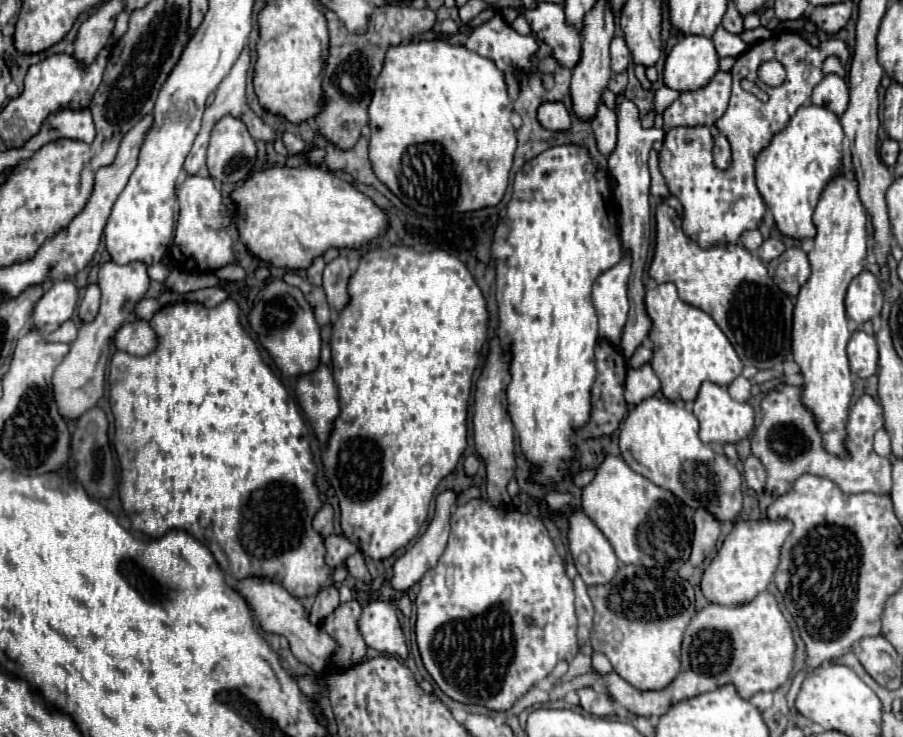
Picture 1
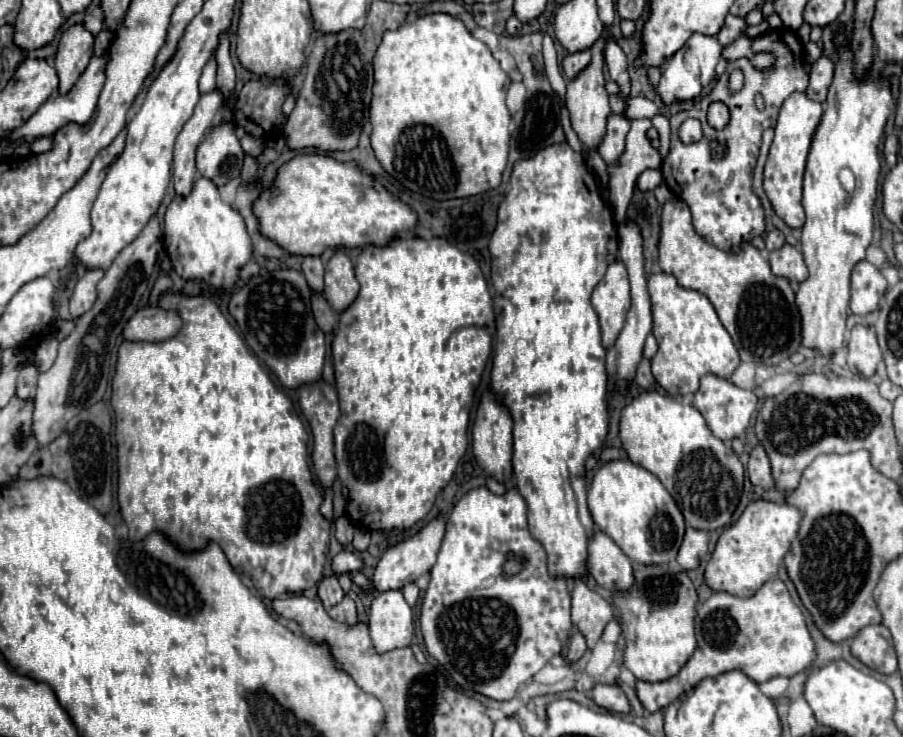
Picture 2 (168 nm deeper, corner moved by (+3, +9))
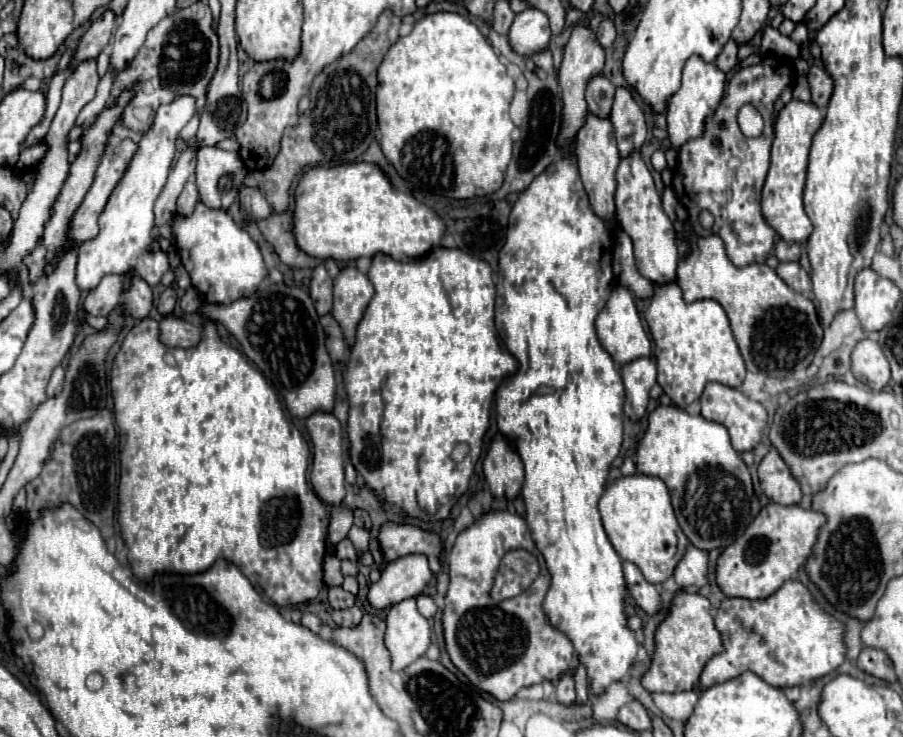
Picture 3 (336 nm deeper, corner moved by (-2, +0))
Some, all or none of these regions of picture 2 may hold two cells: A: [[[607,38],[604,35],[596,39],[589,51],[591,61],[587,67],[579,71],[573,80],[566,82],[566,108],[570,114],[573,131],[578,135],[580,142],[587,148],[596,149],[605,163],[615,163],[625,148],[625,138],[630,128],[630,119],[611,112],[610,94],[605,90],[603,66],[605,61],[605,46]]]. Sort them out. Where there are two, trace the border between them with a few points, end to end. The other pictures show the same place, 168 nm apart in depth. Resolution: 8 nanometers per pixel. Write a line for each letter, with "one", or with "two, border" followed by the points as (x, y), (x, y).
A: two, border (610, 111), (606, 116), (604, 134), (596, 148)

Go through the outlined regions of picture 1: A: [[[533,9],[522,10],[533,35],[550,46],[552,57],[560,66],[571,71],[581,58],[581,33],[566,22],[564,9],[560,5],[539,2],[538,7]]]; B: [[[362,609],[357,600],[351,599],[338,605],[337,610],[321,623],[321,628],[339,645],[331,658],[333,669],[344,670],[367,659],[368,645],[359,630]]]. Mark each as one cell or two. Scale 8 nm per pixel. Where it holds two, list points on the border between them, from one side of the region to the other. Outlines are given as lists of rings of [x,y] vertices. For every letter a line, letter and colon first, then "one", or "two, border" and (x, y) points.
A: one
B: one

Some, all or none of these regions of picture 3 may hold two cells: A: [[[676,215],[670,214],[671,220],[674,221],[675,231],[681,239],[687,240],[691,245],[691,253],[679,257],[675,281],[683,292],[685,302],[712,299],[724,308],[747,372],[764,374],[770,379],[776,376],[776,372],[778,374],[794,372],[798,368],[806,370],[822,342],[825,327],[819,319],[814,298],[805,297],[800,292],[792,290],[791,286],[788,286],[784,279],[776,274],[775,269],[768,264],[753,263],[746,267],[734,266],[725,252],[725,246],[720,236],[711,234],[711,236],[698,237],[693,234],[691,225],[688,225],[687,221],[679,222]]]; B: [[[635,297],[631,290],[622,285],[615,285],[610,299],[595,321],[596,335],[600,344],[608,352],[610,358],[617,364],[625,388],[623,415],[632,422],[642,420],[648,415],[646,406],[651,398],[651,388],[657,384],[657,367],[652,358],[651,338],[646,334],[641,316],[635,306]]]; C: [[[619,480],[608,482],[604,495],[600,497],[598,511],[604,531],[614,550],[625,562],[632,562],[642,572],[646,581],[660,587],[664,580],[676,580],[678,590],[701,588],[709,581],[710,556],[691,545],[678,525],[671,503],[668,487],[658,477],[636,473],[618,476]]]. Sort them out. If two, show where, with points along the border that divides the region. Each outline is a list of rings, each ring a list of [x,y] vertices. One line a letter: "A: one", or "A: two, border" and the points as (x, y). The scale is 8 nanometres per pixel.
A: one
B: two, border (651, 357), (644, 356), (632, 359), (619, 368)
C: two, border (690, 544), (673, 569), (672, 579)

